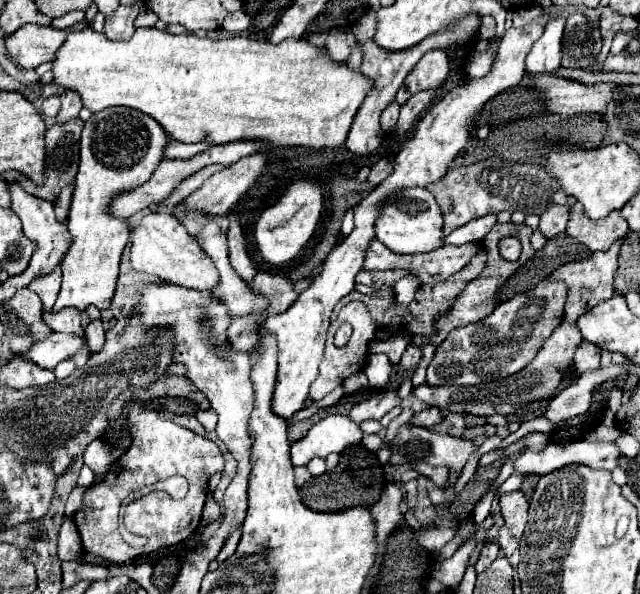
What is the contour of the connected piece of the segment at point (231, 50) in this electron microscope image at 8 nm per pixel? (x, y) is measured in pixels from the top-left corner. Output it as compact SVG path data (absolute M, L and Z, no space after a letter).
M138 28L130 40L108 40L92 30L70 32L52 62L54 82L78 92L84 106L100 112L110 106L128 106L152 116L172 140L224 144L236 140L264 140L274 146L302 146L308 150L338 148L346 142L352 120L374 82L352 72L346 62L328 58L328 50L308 40L270 44L258 38L212 40L192 34L168 34L156 28Z

